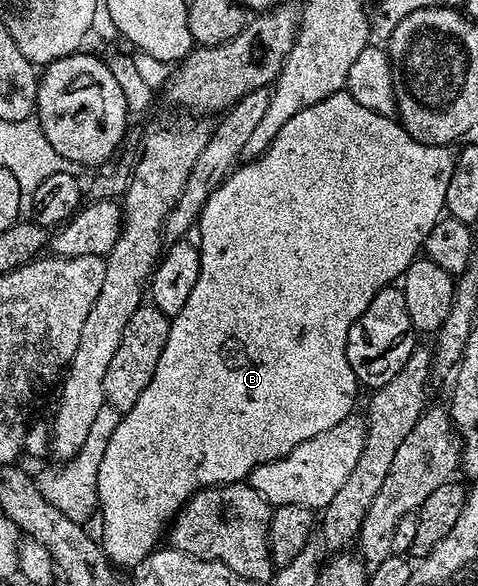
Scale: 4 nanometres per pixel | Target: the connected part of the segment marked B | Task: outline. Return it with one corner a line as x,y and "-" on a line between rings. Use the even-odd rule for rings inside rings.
341,91
322,99
322,103
314,103
298,111
298,115
294,115
294,119
290,119
286,127
278,131
263,157
233,168
212,192
210,199
206,199
198,222
198,283
194,283
194,291
190,291
186,307
182,307
178,316
171,318
166,347
152,372
150,383
146,391
138,395
138,403
134,403
134,407
121,416
114,435
110,435
110,443
106,443
102,467
98,467
98,518
104,524
102,548
113,566
135,567
146,560
161,544
160,536
163,533
165,536
166,530
175,522
184,506
201,489
243,482
260,465
285,457
307,437
342,423
342,419
353,412
358,382
346,359
346,339
350,335
350,327
362,316
366,307
370,307
370,299
374,299
379,289
393,284
417,260
430,231
440,222
446,209
446,187
450,187
450,177
456,167
457,154
452,151
447,145
423,145
415,141
399,120
378,115
370,111
370,107
362,107
362,103
358,103
358,99
351,97
347,91

